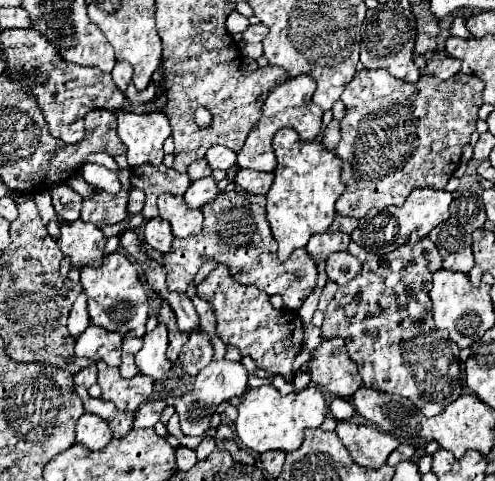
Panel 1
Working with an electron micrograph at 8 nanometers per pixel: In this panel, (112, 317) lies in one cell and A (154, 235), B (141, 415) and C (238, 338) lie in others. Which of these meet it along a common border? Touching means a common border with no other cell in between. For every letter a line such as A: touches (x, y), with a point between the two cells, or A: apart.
A: apart
B: apart
C: apart

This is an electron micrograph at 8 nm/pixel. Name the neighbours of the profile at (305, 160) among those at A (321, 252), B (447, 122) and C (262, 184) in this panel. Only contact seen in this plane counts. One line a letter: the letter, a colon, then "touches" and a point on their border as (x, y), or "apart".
A: touches (313, 235)
B: touches (340, 179)
C: touches (270, 184)

